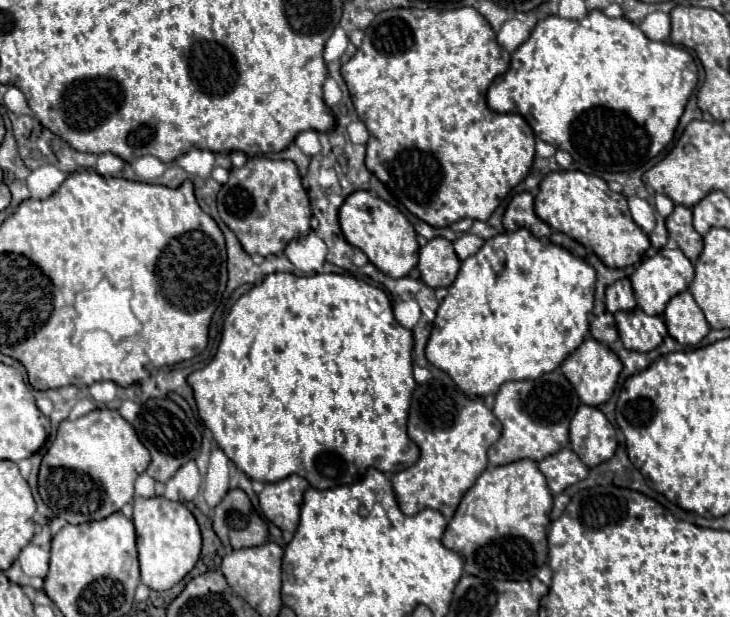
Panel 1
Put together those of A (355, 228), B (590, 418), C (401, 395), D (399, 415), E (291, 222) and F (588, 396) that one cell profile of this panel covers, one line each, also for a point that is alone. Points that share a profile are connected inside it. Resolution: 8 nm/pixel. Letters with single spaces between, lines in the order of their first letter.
A
B
C D
E
F

